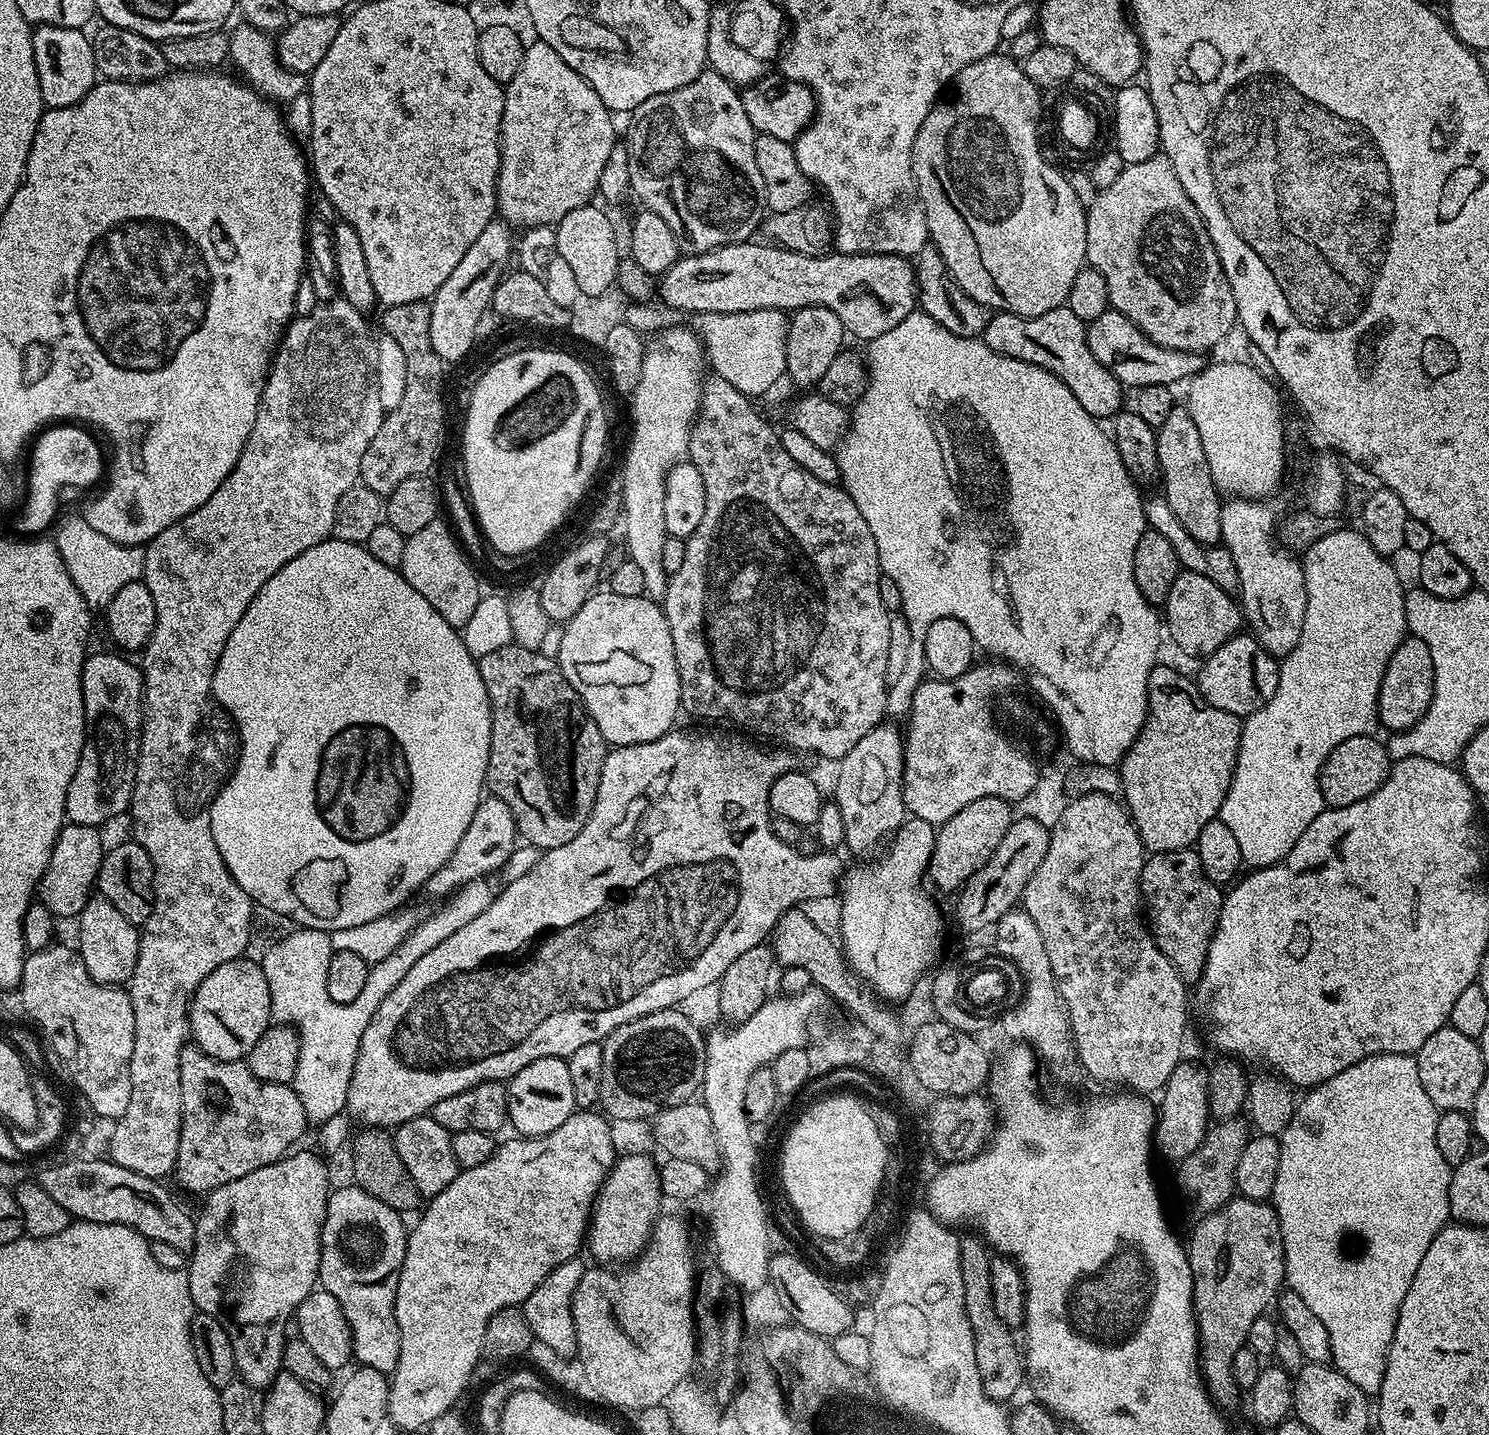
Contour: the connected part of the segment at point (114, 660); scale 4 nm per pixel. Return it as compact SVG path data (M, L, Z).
M96 652L85 659L82 666L82 702L84 703L84 745L82 746L82 754L78 762L78 770L74 770L74 778L70 782L70 786L66 790L66 802L64 803L64 815L73 824L90 824L93 826L104 826L107 820L112 820L115 816L120 816L129 811L132 806L132 791L134 790L134 782L136 781L136 763L138 762L138 754L140 753L140 731L142 730L142 722L144 721L144 673L139 667L136 668L123 655L112 652Z

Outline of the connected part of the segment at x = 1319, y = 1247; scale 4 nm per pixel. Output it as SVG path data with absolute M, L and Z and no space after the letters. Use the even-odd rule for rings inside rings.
M1378 1054L1362 1058L1354 1066L1342 1070L1342 1074L1334 1074L1326 1082L1317 1084L1315 1088L1309 1088L1303 1093L1304 1101L1295 1105L1295 1112L1290 1118L1289 1124L1279 1136L1280 1157L1278 1158L1278 1178L1274 1178L1274 1190L1270 1197L1270 1203L1276 1210L1276 1217L1280 1223L1280 1233L1284 1243L1284 1278L1287 1287L1310 1310L1314 1310L1326 1326L1330 1334L1330 1350L1332 1351L1331 1363L1358 1390L1366 1394L1379 1393L1382 1386L1382 1378L1386 1374L1386 1361L1390 1342L1394 1338L1394 1330L1398 1322L1398 1310L1402 1306L1402 1298L1406 1298L1406 1290L1410 1290L1410 1282L1414 1282L1414 1274L1418 1271L1418 1262L1430 1250L1430 1242L1440 1232L1441 1228L1449 1221L1448 1191L1452 1181L1452 1168L1442 1158L1438 1151L1438 1142L1434 1142L1434 1133L1438 1131L1438 1118L1440 1112L1430 1102L1430 1094L1422 1090L1422 1078L1418 1078L1418 1062L1412 1054Z

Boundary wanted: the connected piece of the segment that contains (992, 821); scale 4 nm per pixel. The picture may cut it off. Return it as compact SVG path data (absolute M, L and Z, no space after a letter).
M978 798L978 802L970 802L970 806L962 806L954 818L939 825L936 834L936 845L928 863L927 875L944 892L959 893L968 879L998 850L998 842L1002 842L1002 834L1012 825L1014 813L1013 805L1002 798Z

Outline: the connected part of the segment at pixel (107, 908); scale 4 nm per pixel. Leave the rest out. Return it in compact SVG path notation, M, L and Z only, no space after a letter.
M99 894L92 895L79 914L80 944L78 951L90 978L105 986L124 986L131 981L134 966L138 966L141 929L131 924L110 902Z

